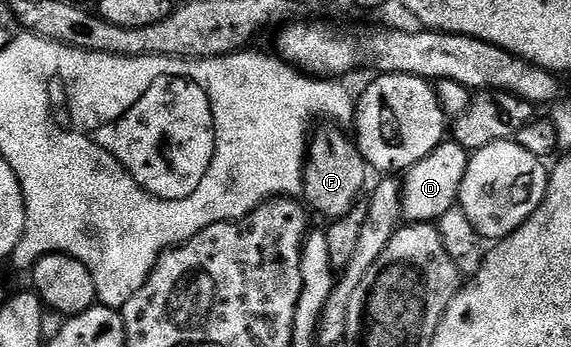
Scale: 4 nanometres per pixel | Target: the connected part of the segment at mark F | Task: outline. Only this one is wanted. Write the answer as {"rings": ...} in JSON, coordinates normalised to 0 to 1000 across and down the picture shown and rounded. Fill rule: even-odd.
{"rings":[[[557,363],[548,369],[539,401],[536,493],[529,501],[529,562],[534,594],[545,611],[559,608],[571,637],[583,637],[602,625],[602,614],[609,614],[609,602],[616,602],[636,571],[643,548],[644,484],[637,452],[627,438],[622,403],[608,380],[606,392],[597,363]]]}

